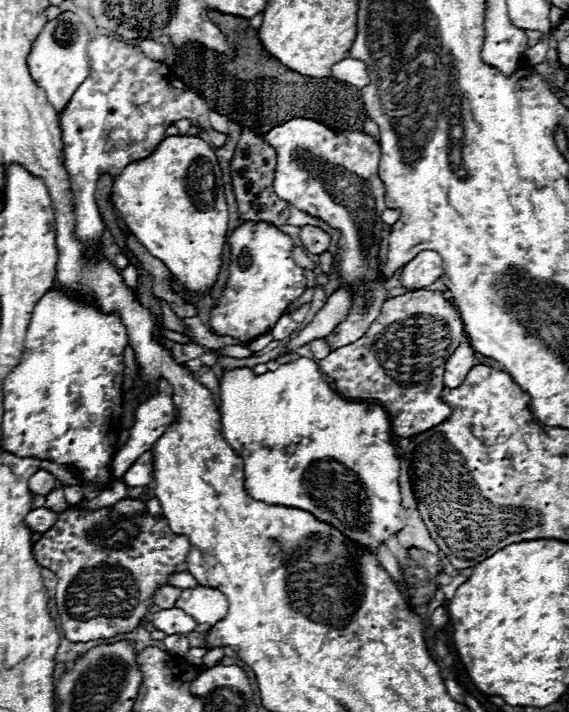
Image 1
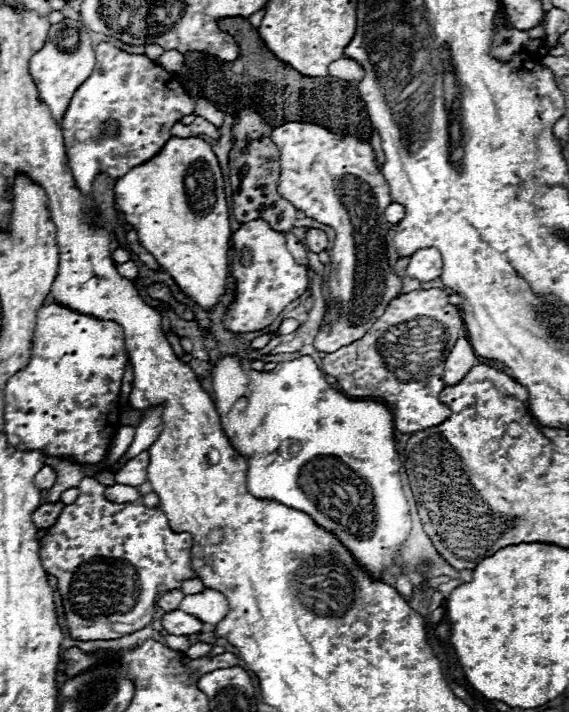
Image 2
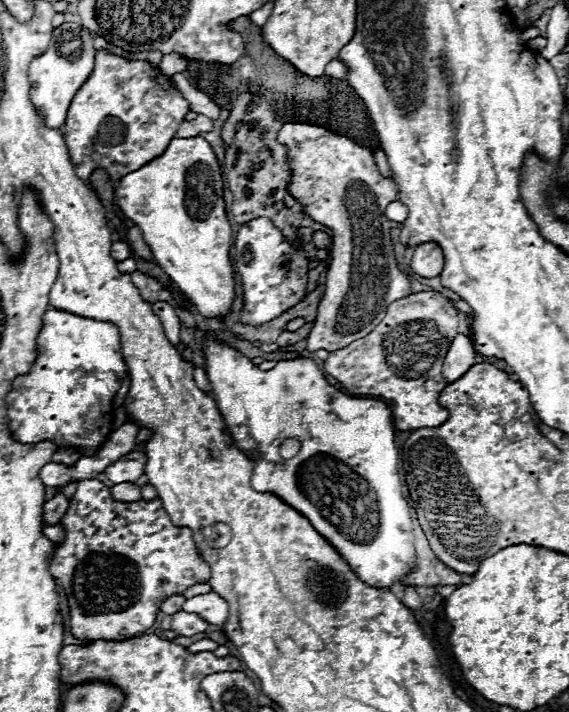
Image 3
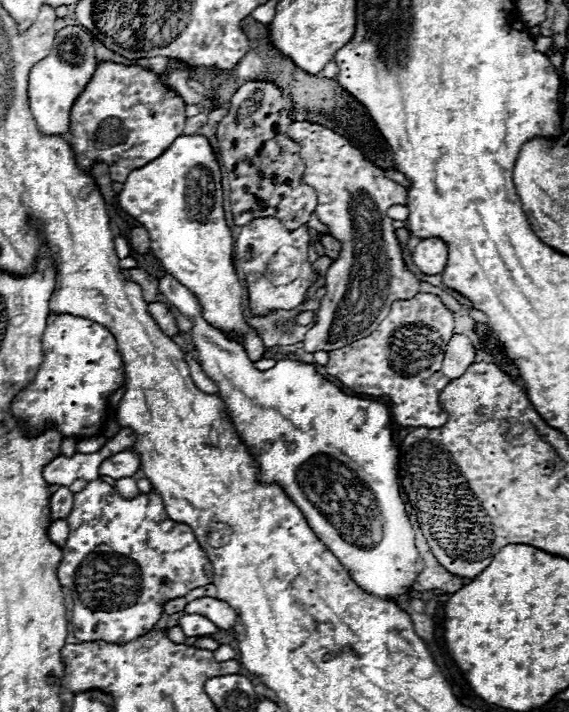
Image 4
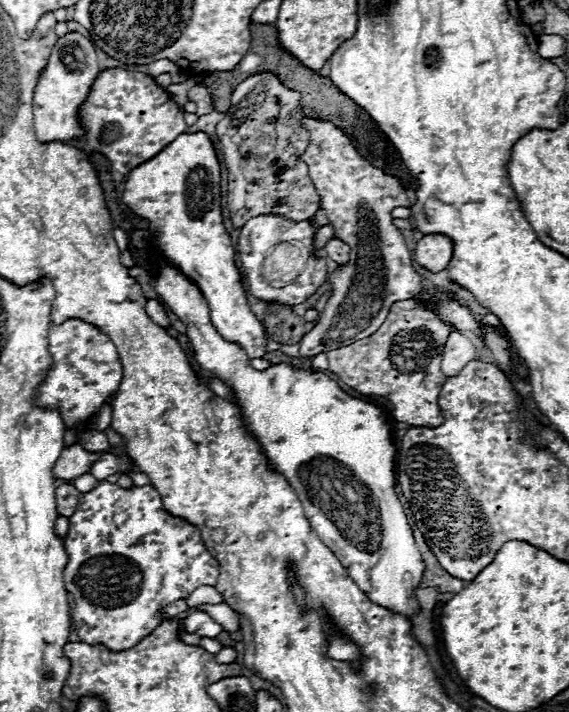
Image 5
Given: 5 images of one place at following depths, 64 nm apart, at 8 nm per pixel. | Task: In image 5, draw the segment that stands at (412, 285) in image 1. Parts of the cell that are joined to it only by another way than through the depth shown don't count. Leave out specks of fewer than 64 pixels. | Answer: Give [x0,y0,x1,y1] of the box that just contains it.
[416,234,454,272]

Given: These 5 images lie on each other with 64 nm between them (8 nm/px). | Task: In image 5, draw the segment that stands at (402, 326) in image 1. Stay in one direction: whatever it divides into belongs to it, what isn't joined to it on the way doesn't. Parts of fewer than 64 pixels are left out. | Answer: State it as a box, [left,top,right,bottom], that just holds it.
[328,300,450,428]

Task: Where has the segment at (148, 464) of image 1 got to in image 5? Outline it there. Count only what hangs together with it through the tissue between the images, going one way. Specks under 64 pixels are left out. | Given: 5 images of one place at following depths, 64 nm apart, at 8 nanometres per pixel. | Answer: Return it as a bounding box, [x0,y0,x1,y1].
[90,452,134,480]

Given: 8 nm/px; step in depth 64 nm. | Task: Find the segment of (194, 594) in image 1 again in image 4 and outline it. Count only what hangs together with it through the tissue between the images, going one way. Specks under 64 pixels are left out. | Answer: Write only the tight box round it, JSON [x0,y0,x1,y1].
[184,598,236,630]

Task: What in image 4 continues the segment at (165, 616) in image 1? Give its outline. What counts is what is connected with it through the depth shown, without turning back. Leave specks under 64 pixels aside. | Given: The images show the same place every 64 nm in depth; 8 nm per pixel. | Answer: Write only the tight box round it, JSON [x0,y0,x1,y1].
[178,614,220,636]

